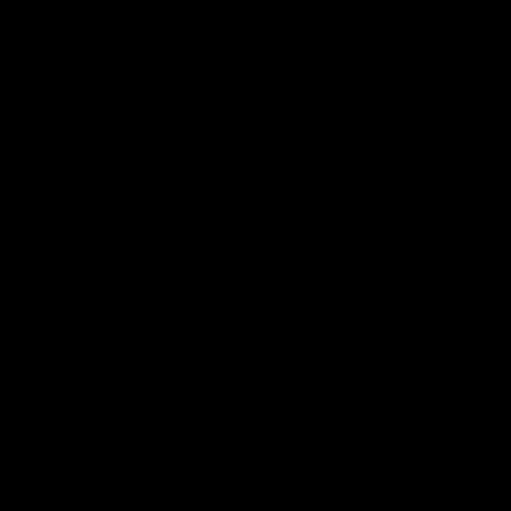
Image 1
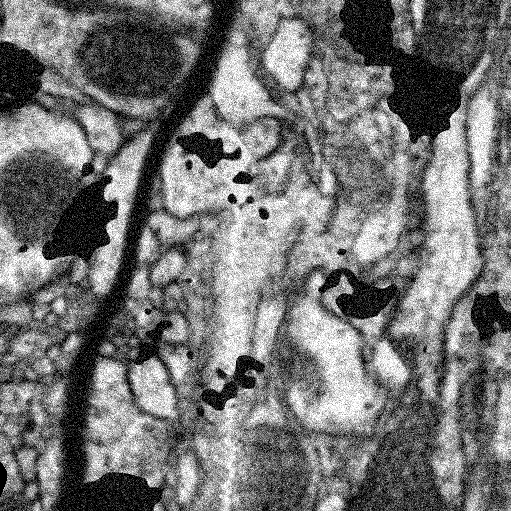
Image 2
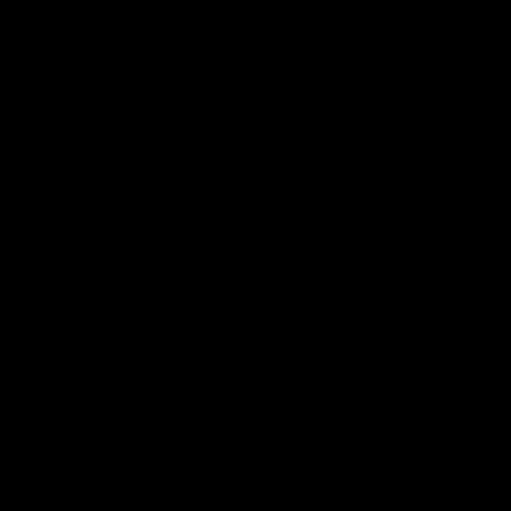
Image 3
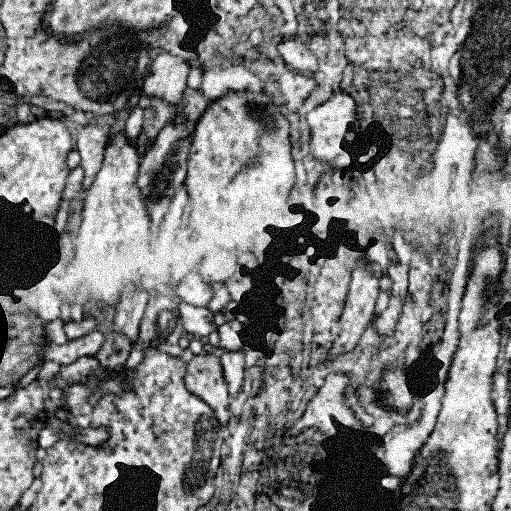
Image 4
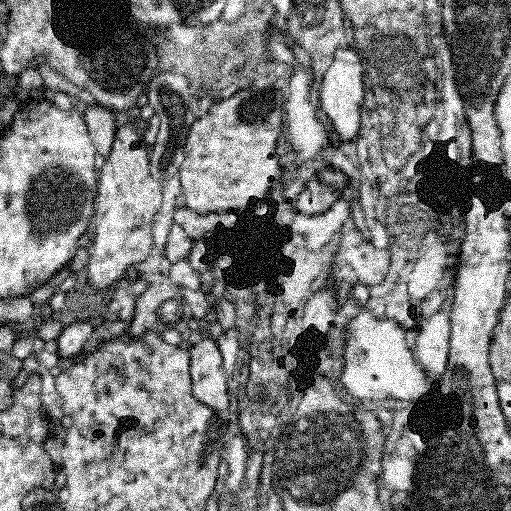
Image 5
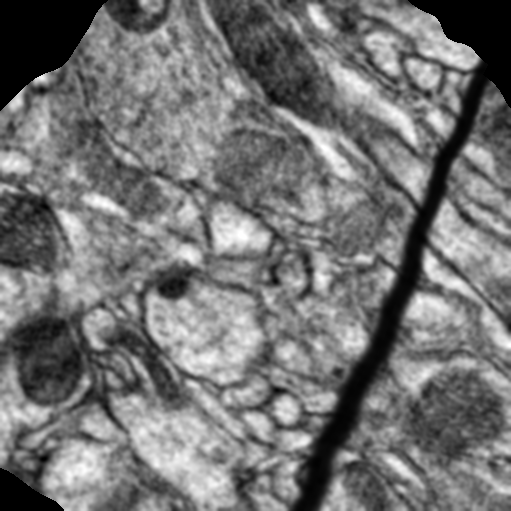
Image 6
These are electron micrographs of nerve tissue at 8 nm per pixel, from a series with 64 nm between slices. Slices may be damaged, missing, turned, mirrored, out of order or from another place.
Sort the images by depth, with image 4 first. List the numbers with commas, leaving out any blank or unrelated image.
4, 6, 5, 2

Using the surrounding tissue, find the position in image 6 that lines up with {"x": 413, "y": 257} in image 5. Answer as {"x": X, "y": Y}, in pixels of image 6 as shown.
{"x": 398, "y": 246}

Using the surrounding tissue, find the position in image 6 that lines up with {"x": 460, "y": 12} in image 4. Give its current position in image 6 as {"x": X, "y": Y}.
{"x": 208, "y": 36}

